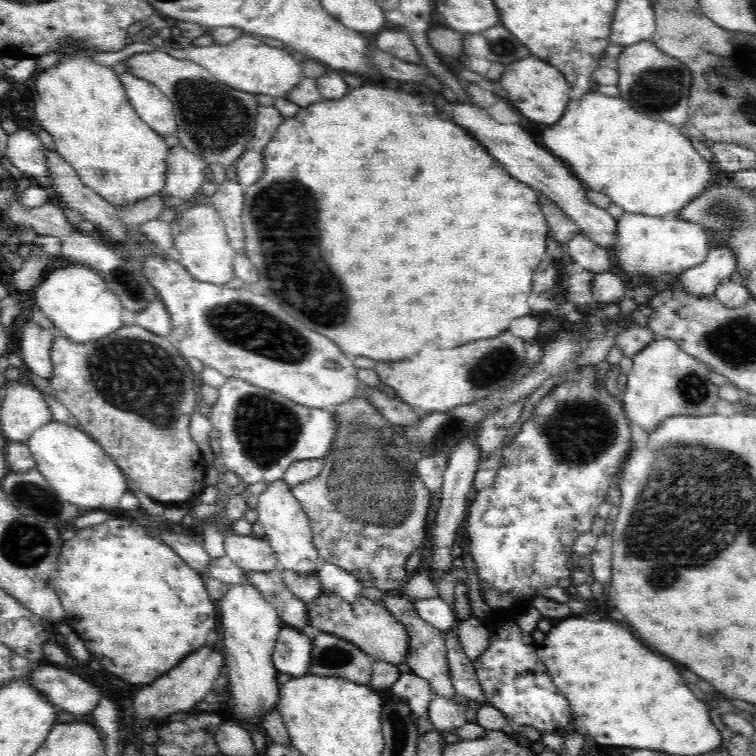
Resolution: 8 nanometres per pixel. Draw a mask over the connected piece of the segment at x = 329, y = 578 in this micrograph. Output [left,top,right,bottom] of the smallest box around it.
[316,562,362,602]

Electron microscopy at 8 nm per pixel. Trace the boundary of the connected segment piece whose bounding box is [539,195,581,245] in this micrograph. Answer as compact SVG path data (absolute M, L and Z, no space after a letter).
M539 196L540 209L544 214L550 236L558 243L567 244L574 236L581 233L581 229L574 223L564 211L552 202L547 196Z

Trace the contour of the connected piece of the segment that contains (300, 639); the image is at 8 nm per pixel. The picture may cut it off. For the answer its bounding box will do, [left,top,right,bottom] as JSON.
[272,625,313,677]

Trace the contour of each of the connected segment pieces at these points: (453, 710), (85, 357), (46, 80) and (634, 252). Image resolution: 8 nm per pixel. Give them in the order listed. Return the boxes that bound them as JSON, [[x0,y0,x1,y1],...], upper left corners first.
[[428,696,469,739],[47,324,208,505],[33,46,169,206],[613,212,712,277]]

